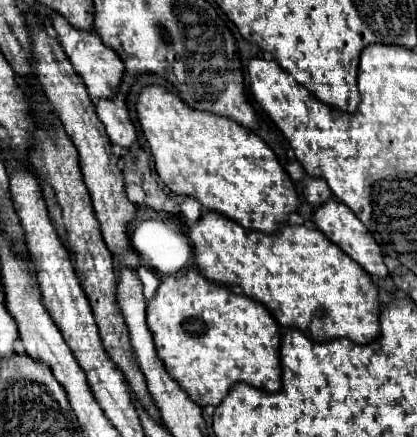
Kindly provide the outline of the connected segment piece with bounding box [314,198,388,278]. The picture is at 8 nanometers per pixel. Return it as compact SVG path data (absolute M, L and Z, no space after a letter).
M332 198L332 202L328 202L328 206L320 206L320 210L314 210L314 222L320 232L324 232L336 246L340 246L340 250L344 250L352 260L356 260L368 274L378 276L378 278L388 276L388 268L384 264L380 246L372 238L372 234L368 234L366 226L356 218L356 214L352 214L352 210L348 210L348 206L344 206L342 202Z

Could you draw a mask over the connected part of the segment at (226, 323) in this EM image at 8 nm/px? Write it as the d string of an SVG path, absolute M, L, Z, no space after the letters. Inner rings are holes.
M188 270L186 274L182 276L168 276L162 280L158 292L156 292L156 298L152 302L148 302L148 310L146 310L146 318L148 318L148 328L154 336L154 346L156 346L156 352L158 352L158 358L164 362L164 368L166 372L170 374L172 380L178 382L178 386L198 404L198 406L218 406L224 396L240 382L244 384L250 384L262 392L278 392L282 388L282 364L280 364L280 338L282 338L282 332L280 332L280 326L278 322L272 318L272 314L266 310L264 304L248 298L248 296L240 296L240 294L234 294L230 288L226 286L220 286L216 282L208 282L198 270Z

